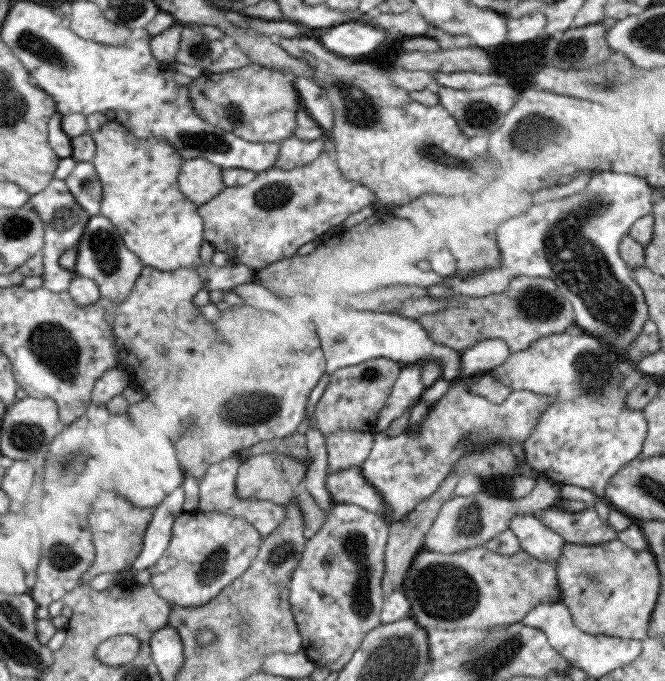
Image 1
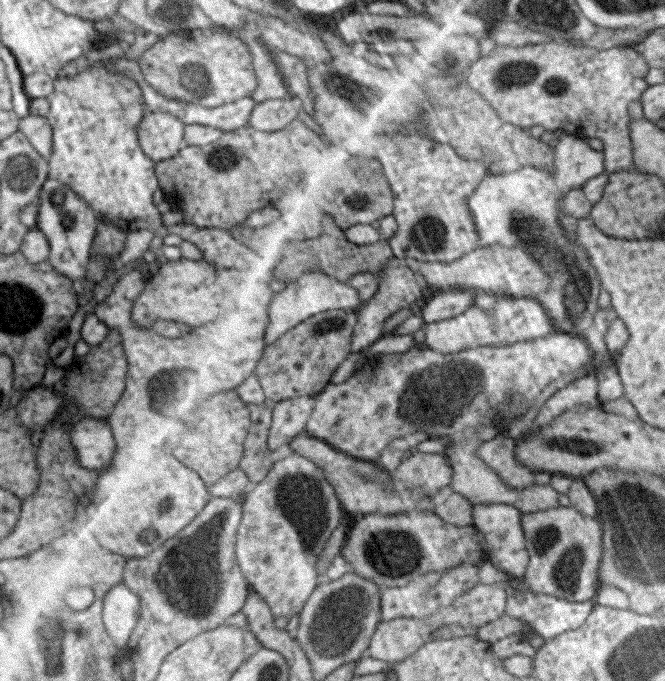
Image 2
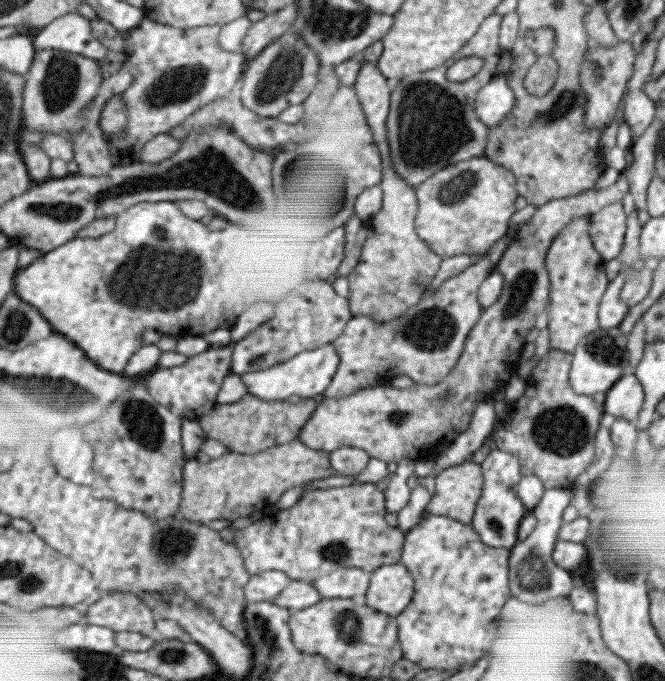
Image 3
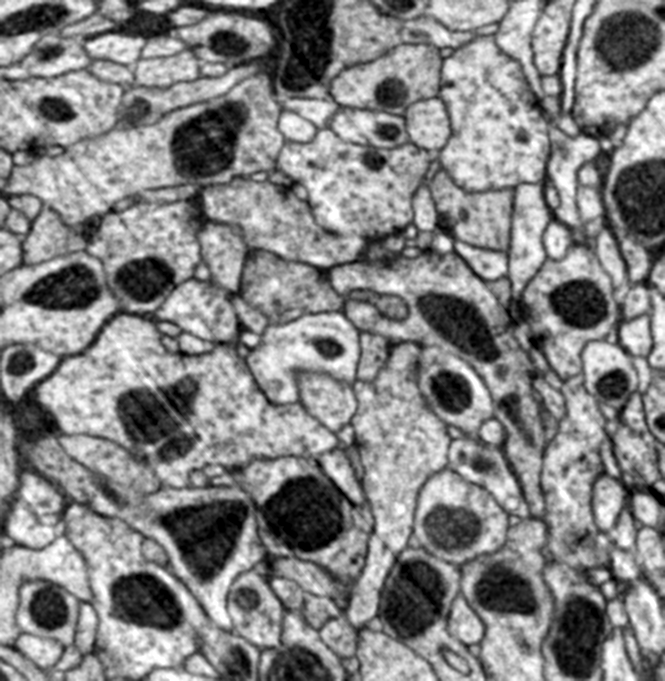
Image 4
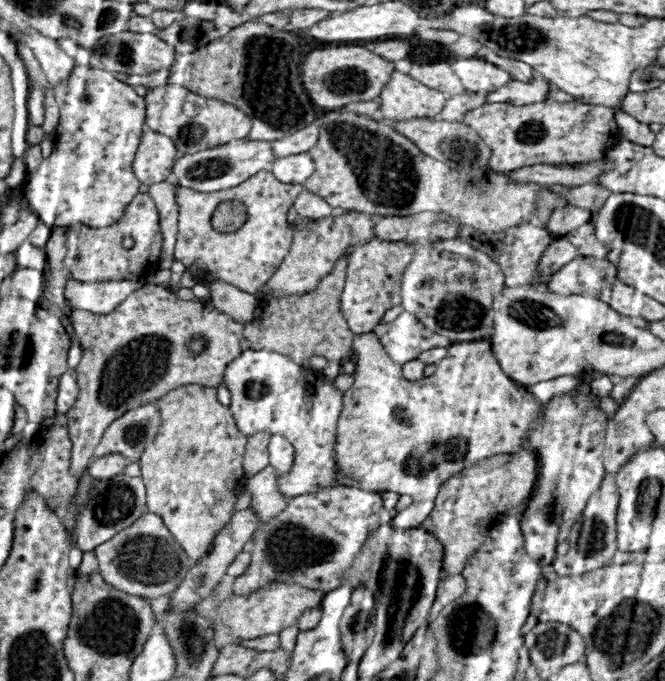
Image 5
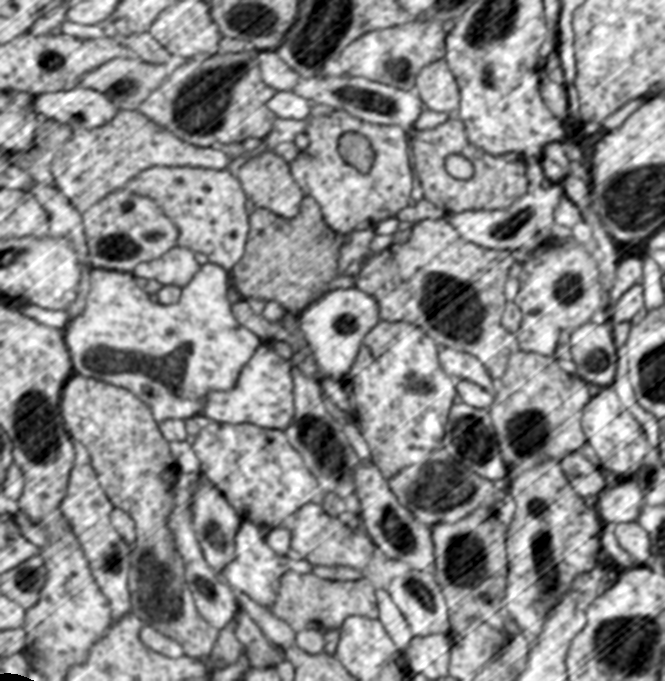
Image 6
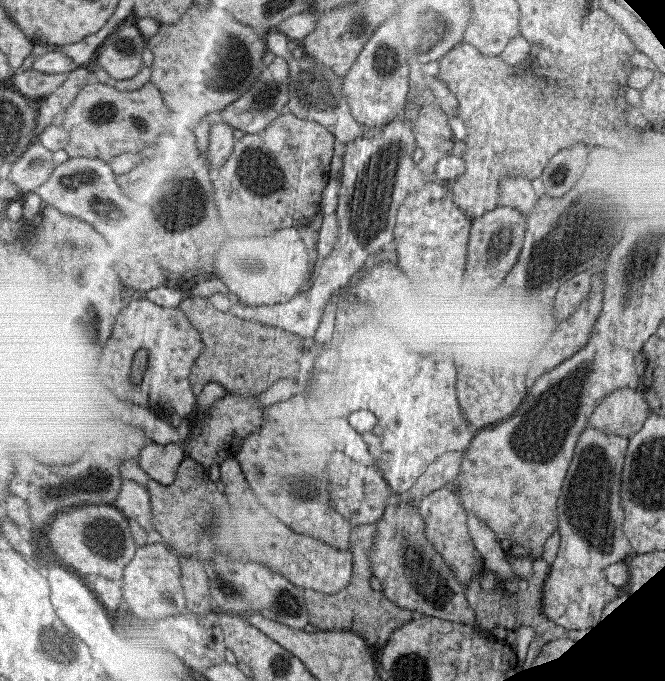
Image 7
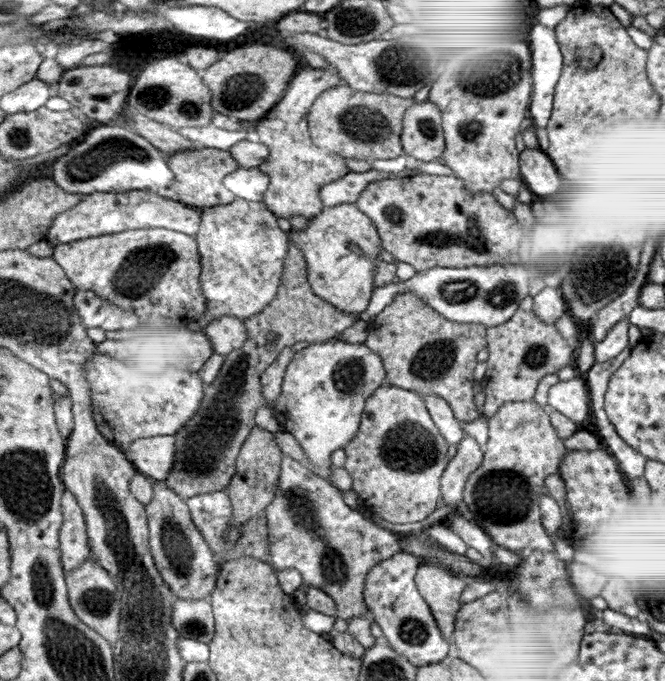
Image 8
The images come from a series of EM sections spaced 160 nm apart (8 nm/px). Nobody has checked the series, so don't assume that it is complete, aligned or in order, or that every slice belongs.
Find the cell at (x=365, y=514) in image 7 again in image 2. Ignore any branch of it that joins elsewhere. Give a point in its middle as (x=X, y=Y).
(x=430, y=184)

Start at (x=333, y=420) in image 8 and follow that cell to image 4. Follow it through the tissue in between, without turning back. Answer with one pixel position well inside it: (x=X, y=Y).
(x=326, y=342)

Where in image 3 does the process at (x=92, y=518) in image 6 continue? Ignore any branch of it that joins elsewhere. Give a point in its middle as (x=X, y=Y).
(x=176, y=70)

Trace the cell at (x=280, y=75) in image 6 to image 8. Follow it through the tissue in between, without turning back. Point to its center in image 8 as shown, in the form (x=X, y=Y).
(x=210, y=137)

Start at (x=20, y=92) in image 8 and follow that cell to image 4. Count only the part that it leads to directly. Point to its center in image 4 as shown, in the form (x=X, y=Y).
(x=110, y=47)

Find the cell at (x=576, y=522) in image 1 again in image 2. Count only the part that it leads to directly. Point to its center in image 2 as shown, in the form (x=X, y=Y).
(x=392, y=395)

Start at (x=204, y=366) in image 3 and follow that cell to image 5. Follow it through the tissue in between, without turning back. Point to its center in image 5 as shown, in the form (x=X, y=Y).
(x=404, y=340)

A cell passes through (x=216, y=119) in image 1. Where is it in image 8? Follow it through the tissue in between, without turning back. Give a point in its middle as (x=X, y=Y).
(x=353, y=125)

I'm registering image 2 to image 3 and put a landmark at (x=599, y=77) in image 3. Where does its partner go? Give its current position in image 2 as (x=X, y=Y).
(x=32, y=645)

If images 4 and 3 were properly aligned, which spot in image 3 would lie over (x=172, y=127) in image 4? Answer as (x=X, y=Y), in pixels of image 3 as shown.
(x=133, y=564)

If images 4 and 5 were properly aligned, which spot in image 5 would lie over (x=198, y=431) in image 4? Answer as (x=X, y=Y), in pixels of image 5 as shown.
(x=394, y=463)

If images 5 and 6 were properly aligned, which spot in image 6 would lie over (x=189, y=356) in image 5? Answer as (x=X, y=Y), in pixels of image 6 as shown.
(x=402, y=292)

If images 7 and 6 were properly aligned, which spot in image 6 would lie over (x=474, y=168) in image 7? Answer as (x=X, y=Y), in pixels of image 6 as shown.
(x=270, y=545)

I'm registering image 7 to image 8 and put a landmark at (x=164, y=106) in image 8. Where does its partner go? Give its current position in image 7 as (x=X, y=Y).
(x=166, y=583)

